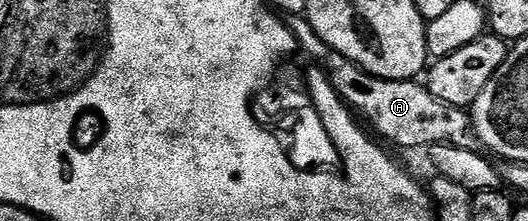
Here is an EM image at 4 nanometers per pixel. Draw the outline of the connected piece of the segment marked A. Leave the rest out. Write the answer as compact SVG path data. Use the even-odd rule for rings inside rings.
M306 16L287 17L286 22L289 31L297 39L302 56L307 56L304 58L310 64L318 65L322 73L327 74L333 91L337 91L340 99L372 130L375 128L374 132L384 142L392 141L403 149L426 150L432 145L452 145L465 147L465 151L480 151L479 136L475 134L471 114L467 109L445 103L445 99L437 99L422 80L386 81L365 72L357 63L345 59L341 51L333 51L333 47L329 47L329 43L325 43L325 39L313 31Z

